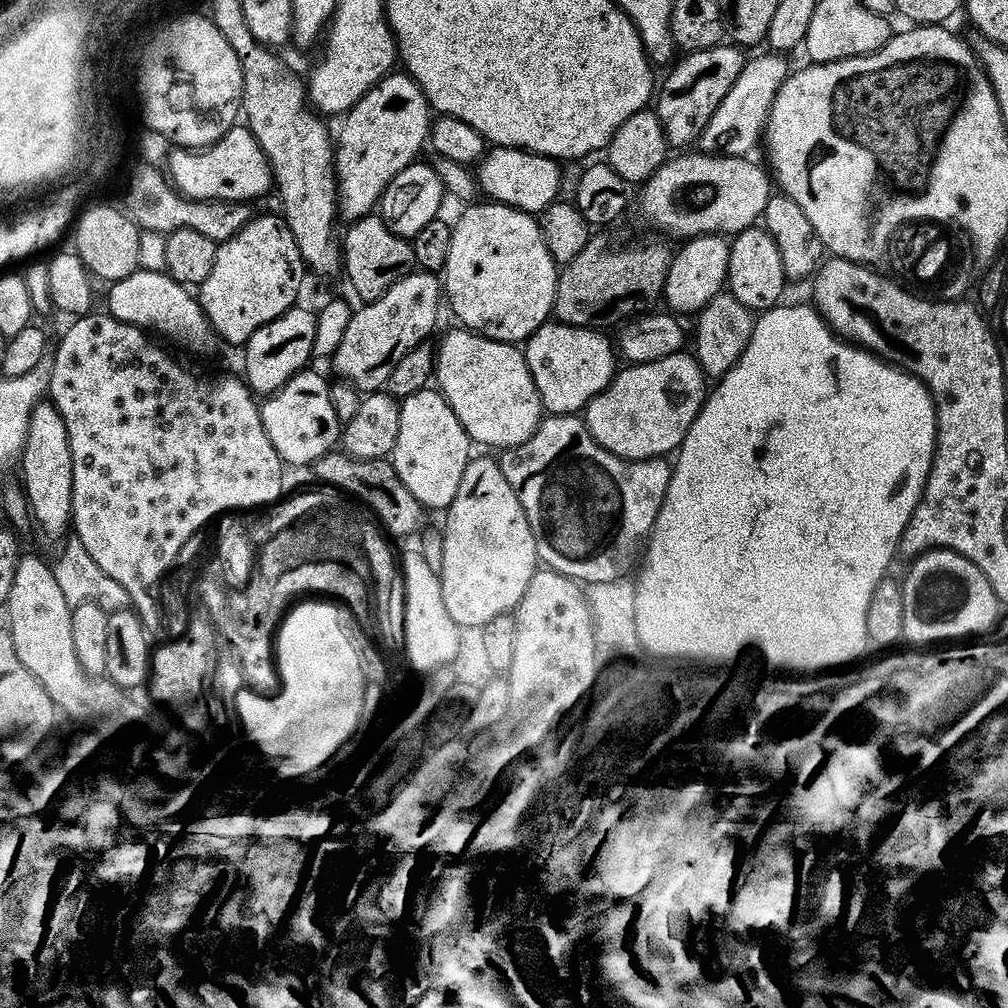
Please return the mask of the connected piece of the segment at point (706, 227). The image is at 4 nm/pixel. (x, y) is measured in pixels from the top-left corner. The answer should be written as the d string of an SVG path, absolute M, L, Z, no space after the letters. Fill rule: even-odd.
M692 150L689 156L676 156L664 161L664 165L644 181L640 192L640 208L644 216L660 232L669 232L679 238L735 234L743 228L751 228L763 217L764 207L773 195L774 184L763 167L751 164L743 156L717 156Z

